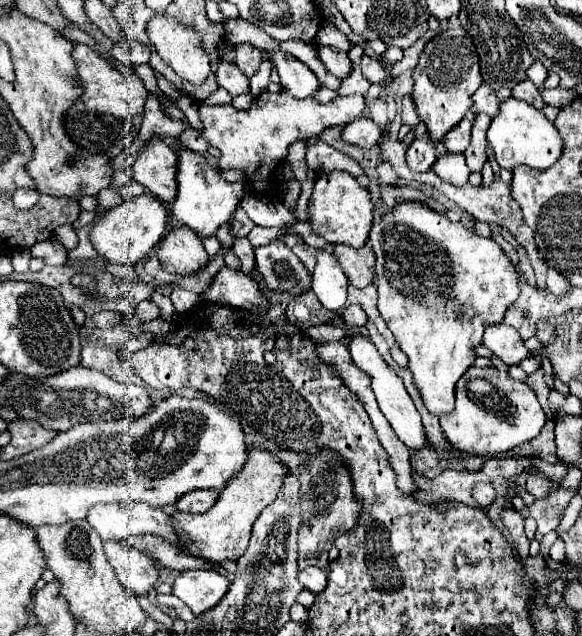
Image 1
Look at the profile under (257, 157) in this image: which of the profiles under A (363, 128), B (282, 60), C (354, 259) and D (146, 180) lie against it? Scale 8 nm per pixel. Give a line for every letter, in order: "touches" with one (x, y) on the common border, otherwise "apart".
A: touches (354, 119)
B: touches (296, 97)
C: apart
D: apart

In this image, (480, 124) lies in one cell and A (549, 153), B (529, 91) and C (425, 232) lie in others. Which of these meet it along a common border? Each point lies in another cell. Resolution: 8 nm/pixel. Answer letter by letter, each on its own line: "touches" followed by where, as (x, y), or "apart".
A: touches (487, 130)
B: apart
C: apart

